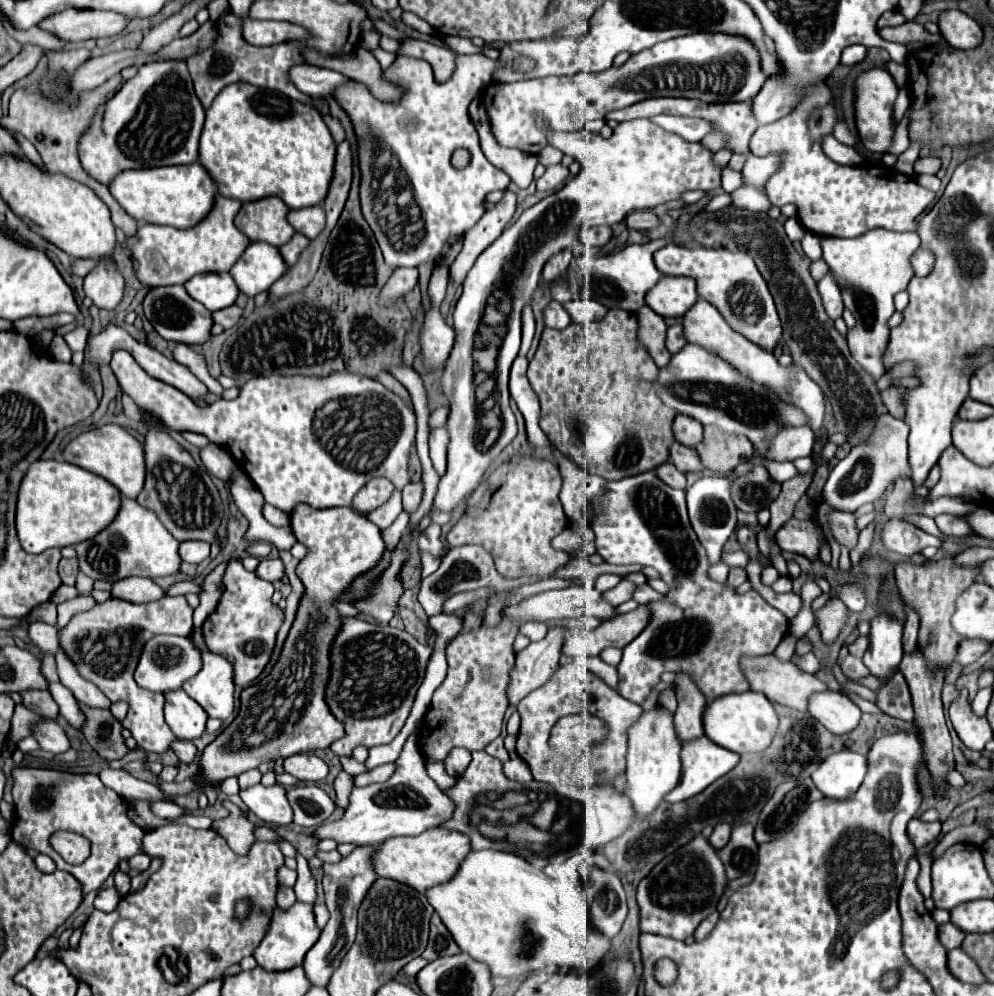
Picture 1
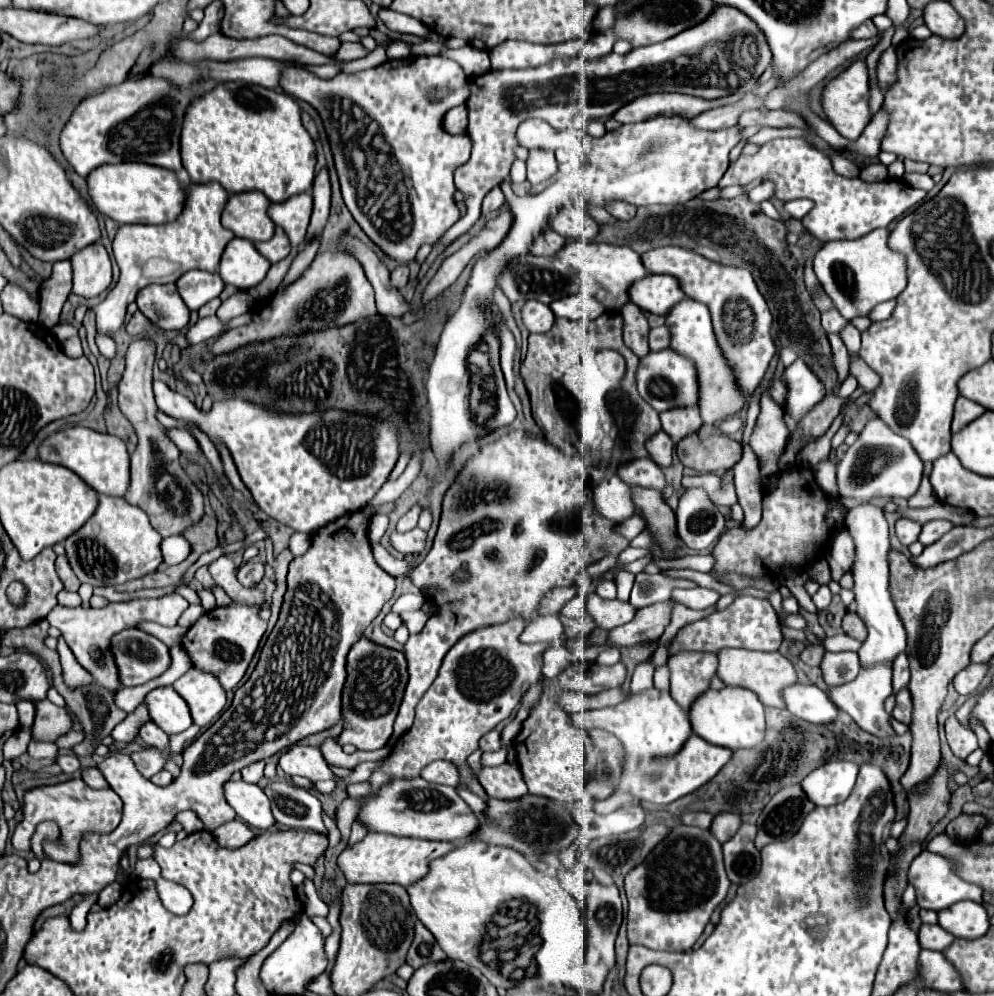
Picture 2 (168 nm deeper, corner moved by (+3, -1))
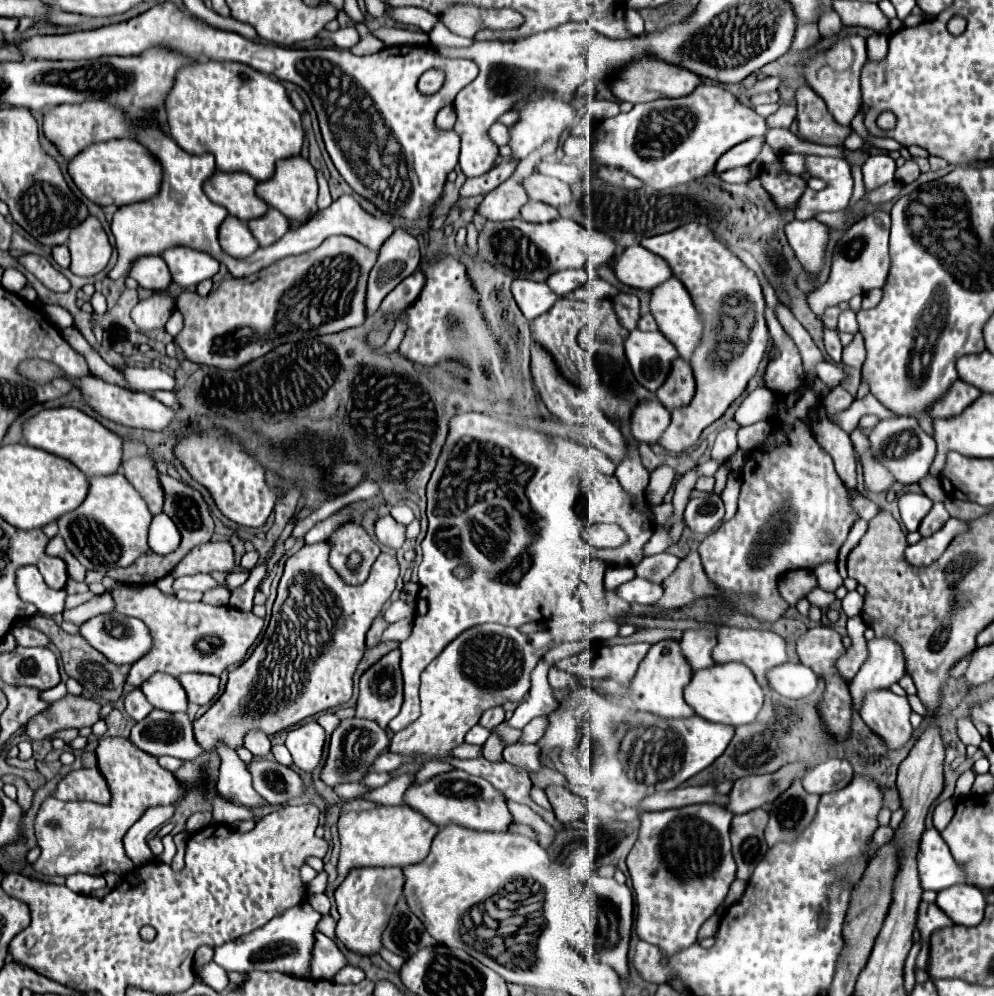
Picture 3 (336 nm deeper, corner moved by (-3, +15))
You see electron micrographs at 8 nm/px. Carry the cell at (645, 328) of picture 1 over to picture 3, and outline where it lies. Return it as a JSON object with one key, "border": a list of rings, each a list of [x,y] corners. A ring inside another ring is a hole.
{"border":[[[618,292],[618,294],[612,298],[612,304],[614,304],[614,310],[616,310],[616,314],[618,314],[620,324],[622,324],[626,330],[634,330],[638,318],[640,318],[638,298],[636,298],[634,294]]]}

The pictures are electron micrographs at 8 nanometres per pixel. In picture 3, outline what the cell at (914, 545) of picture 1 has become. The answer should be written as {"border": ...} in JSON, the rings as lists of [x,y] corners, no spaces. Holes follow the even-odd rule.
{"border":[[[904,494],[900,500],[900,514],[902,514],[902,522],[906,526],[908,532],[916,532],[920,520],[930,512],[932,508],[932,500],[924,494]]]}

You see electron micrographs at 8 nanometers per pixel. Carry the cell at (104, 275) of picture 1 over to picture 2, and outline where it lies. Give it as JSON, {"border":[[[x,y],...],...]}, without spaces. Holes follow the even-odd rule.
{"border":[[[102,242],[90,244],[82,248],[82,252],[72,256],[72,268],[74,268],[72,292],[82,298],[100,296],[112,284],[112,262]]]}

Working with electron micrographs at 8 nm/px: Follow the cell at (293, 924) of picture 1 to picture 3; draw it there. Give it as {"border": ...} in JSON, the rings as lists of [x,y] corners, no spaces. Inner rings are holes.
{"border":[[[316,932],[316,944],[314,944],[312,954],[314,956],[312,956],[310,976],[316,980],[332,980],[334,974],[348,964],[346,956],[340,952],[336,942],[326,938],[320,932]]]}

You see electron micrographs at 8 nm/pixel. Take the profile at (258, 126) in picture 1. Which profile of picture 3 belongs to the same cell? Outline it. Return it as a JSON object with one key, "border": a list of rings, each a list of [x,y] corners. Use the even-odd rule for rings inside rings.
{"border":[[[192,62],[182,66],[164,100],[168,128],[172,140],[190,154],[210,152],[216,158],[216,168],[222,172],[246,172],[254,180],[268,180],[274,164],[288,156],[298,156],[304,140],[300,112],[292,106],[284,86],[264,72],[258,72],[240,62]]]}

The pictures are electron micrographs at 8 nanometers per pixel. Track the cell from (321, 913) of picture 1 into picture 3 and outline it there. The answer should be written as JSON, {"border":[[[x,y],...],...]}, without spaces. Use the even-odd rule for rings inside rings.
{"border":[[[354,868],[334,892],[336,908],[340,914],[338,924],[332,920],[332,916],[324,916],[318,924],[318,930],[324,936],[334,938],[336,926],[336,938],[346,948],[362,956],[376,954],[380,950],[380,932],[384,928],[384,922],[388,922],[396,900],[402,896],[402,884],[404,876],[400,868]]]}

